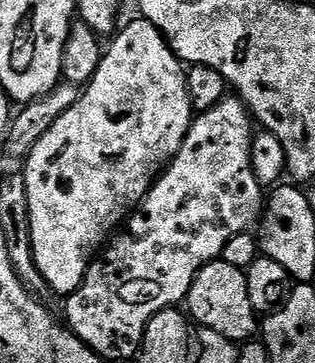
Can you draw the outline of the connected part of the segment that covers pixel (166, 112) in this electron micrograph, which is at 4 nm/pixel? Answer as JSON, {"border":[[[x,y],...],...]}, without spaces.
{"border":[[[138,20],[128,25],[126,22],[110,38],[111,46],[108,49],[106,46],[100,56],[97,71],[80,92],[79,101],[37,139],[37,147],[27,156],[22,170],[29,195],[33,255],[37,259],[37,271],[45,275],[52,294],[70,295],[83,285],[87,268],[97,254],[135,212],[159,174],[177,155],[193,120],[184,62],[176,57],[152,21]]]}

